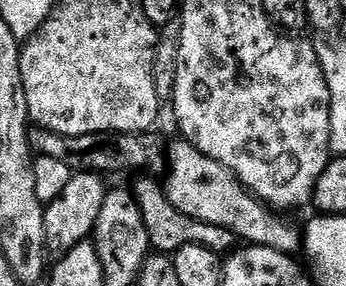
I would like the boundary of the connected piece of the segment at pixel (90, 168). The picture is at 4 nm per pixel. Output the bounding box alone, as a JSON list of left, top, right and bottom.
[29,129,167,176]

